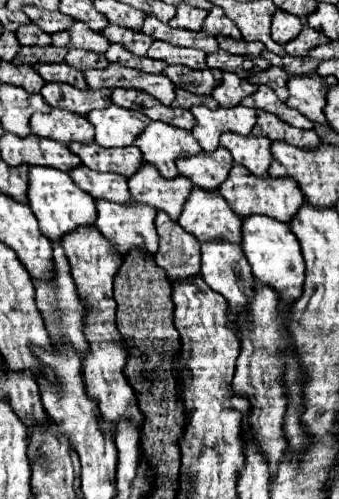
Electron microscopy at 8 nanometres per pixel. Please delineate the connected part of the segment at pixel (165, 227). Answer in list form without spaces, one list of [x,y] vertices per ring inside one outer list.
[[[163,211],[155,217],[155,227],[159,233],[159,253],[155,263],[165,271],[167,279],[181,281],[199,275],[201,269],[201,245],[191,237],[179,223],[171,221]]]

